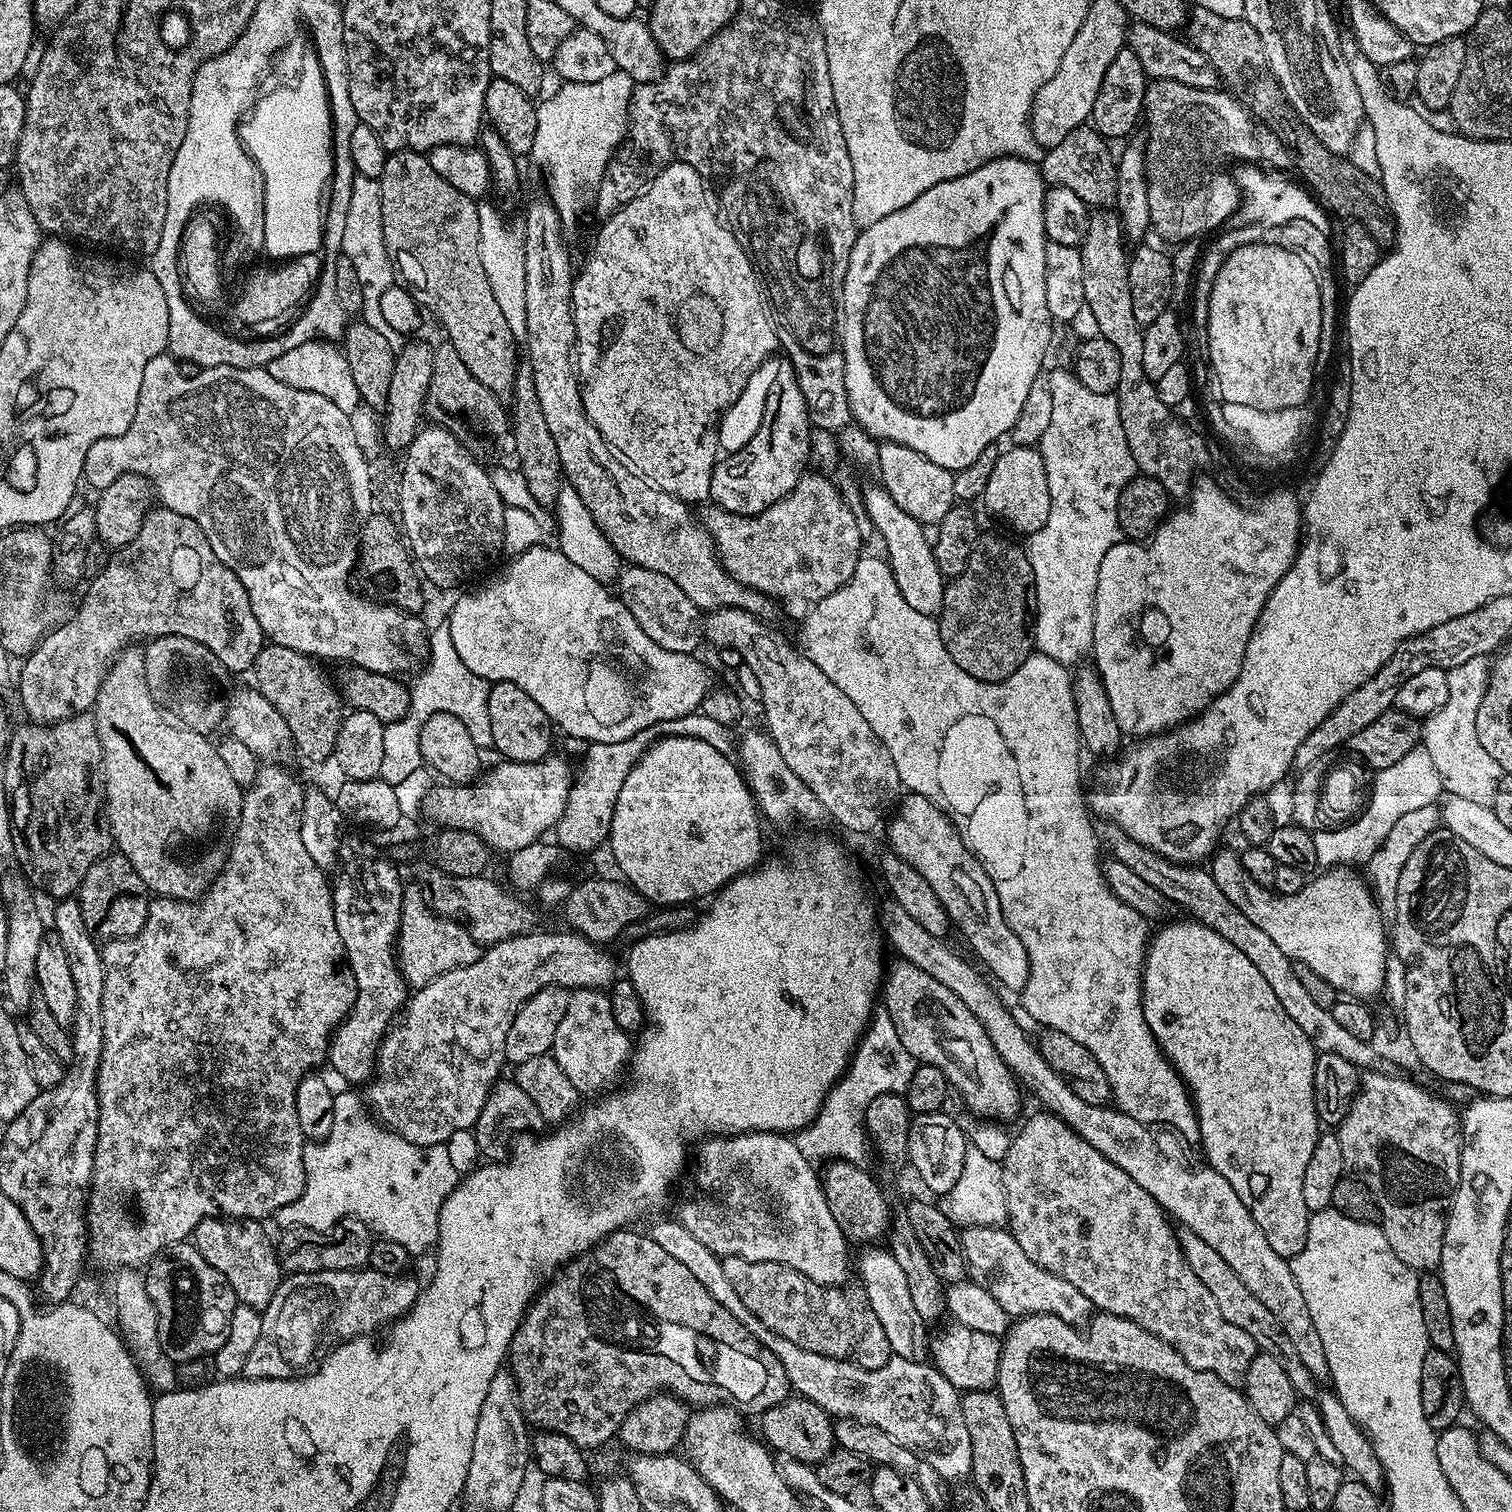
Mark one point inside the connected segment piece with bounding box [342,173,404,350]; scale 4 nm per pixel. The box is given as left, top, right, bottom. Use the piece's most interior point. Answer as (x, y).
(362, 242)

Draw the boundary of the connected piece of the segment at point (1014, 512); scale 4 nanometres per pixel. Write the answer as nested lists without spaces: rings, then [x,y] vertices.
[[[1013,445],[1001,451],[994,464],[982,504],[1000,521],[1024,536],[1032,535],[1046,524],[1050,510],[1049,490],[1046,486],[1045,466],[1037,447]]]

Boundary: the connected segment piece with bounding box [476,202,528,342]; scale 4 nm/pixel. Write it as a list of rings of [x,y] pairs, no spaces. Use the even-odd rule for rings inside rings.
[[[477,203],[478,210],[478,255],[482,257],[482,270],[486,270],[486,278],[490,282],[490,290],[494,290],[494,299],[506,323],[510,325],[510,334],[518,342],[528,339],[526,328],[526,262],[524,261],[524,246],[519,235],[508,232],[499,214],[497,205]]]

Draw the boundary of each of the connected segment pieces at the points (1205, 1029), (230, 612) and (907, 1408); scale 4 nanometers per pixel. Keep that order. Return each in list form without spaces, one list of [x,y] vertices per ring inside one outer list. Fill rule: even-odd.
[[[1183,919],[1177,924],[1166,925],[1164,929],[1160,929],[1151,937],[1142,981],[1144,1017],[1156,1041],[1160,1044],[1160,1049],[1172,1061],[1176,1071],[1188,1085],[1192,1103],[1196,1106],[1196,1117],[1200,1123],[1199,1147],[1204,1148],[1204,1156],[1208,1159],[1205,1160],[1207,1167],[1222,1174],[1222,1178],[1226,1178],[1226,1182],[1230,1182],[1230,1186],[1234,1186],[1234,1194],[1238,1194],[1238,1198],[1242,1198],[1242,1206],[1246,1206],[1250,1210],[1254,1222],[1260,1220],[1258,1226],[1264,1224],[1262,1234],[1268,1232],[1266,1242],[1272,1240],[1270,1247],[1273,1248],[1274,1254],[1291,1258],[1297,1256],[1306,1246],[1310,1213],[1306,1206],[1306,1198],[1302,1194],[1302,1178],[1306,1174],[1310,1154],[1314,1154],[1314,1146],[1322,1135],[1320,1115],[1316,1113],[1316,1103],[1314,1102],[1314,1070],[1318,1053],[1310,1042],[1310,1038],[1306,1038],[1306,1034],[1302,1034],[1302,1026],[1298,1026],[1298,1022],[1294,1022],[1294,1018],[1290,1018],[1290,1014],[1286,1014],[1282,1002],[1278,1002],[1278,998],[1274,995],[1274,989],[1266,983],[1266,978],[1262,978],[1262,973],[1254,967],[1254,962],[1250,962],[1250,958],[1246,958],[1246,954],[1242,954],[1242,950],[1238,950],[1238,946],[1226,942],[1226,938],[1222,938],[1222,934],[1210,930],[1210,926],[1200,923],[1199,920]],[[1164,940],[1168,940],[1168,948],[1172,948],[1172,956],[1176,956],[1176,960],[1180,960],[1180,964],[1184,964],[1184,968],[1188,968],[1188,972],[1176,972],[1176,984],[1172,984],[1172,980],[1168,980],[1168,984],[1164,984],[1164,980],[1160,980],[1160,976],[1156,976],[1154,961],[1156,956],[1164,956]]]
[[[163,506],[153,507],[148,513],[148,517],[144,519],[142,530],[138,530],[138,534],[134,534],[134,538],[125,544],[123,548],[115,553],[116,557],[101,570],[100,576],[96,576],[92,580],[92,585],[84,592],[84,601],[80,604],[77,612],[73,611],[63,624],[52,629],[47,636],[44,637],[39,646],[37,646],[29,656],[23,657],[20,667],[20,682],[18,687],[18,699],[24,707],[24,712],[29,721],[34,724],[56,724],[59,720],[65,720],[73,713],[87,712],[96,703],[96,695],[100,689],[100,684],[106,678],[109,668],[115,662],[117,656],[124,651],[125,648],[135,645],[137,642],[143,641],[145,638],[155,638],[157,636],[181,636],[182,638],[194,638],[194,642],[202,642],[202,646],[206,646],[206,650],[210,650],[210,654],[214,654],[219,662],[222,662],[229,673],[236,672],[247,673],[253,662],[258,658],[260,651],[264,649],[266,637],[262,626],[258,626],[258,618],[254,618],[254,606],[250,606],[250,598],[246,594],[246,586],[242,586],[242,582],[234,574],[234,570],[230,570],[230,566],[226,566],[218,558],[218,554],[214,554],[214,550],[210,546],[210,542],[206,538],[206,534],[196,524],[196,521],[186,518],[182,514],[178,514],[174,510]]]
[[[679,1219],[658,1221],[650,1229],[650,1235],[654,1242],[658,1242],[658,1246],[662,1246],[662,1250],[666,1250],[666,1254],[682,1262],[682,1266],[686,1266],[691,1279],[702,1282],[702,1286],[710,1290],[710,1295],[714,1298],[714,1302],[718,1302],[718,1306],[726,1306],[726,1310],[730,1310],[730,1314],[734,1314],[734,1318],[742,1322],[744,1329],[759,1342],[761,1348],[776,1357],[782,1370],[786,1370],[786,1378],[795,1395],[805,1396],[833,1418],[857,1420],[863,1424],[878,1426],[878,1430],[890,1434],[894,1442],[906,1446],[920,1459],[931,1460],[940,1477],[946,1482],[953,1482],[952,1480],[964,1482],[971,1477],[972,1447],[970,1434],[966,1431],[961,1393],[931,1363],[893,1356],[881,1368],[863,1368],[850,1360],[838,1360],[824,1354],[814,1354],[810,1350],[802,1350],[802,1346],[794,1346],[794,1342],[790,1342],[785,1336],[774,1334],[770,1326],[766,1326],[753,1312],[746,1310],[746,1302],[738,1298],[738,1290],[734,1290],[734,1286],[730,1286],[730,1278],[726,1278],[723,1259],[716,1256],[714,1250],[710,1250],[710,1246],[705,1246],[701,1240],[694,1238],[694,1234],[690,1234],[690,1230],[686,1230],[686,1226],[682,1226]]]

